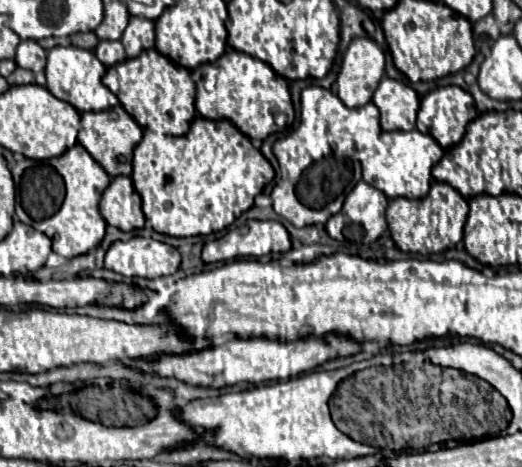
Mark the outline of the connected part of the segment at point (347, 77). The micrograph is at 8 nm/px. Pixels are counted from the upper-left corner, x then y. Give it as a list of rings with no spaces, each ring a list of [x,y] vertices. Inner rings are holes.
[[[358,37],[354,39],[342,59],[342,69],[336,79],[336,95],[342,99],[346,107],[360,107],[366,105],[372,99],[374,89],[378,87],[380,79],[384,77],[384,53],[378,47],[374,39],[368,37]]]

